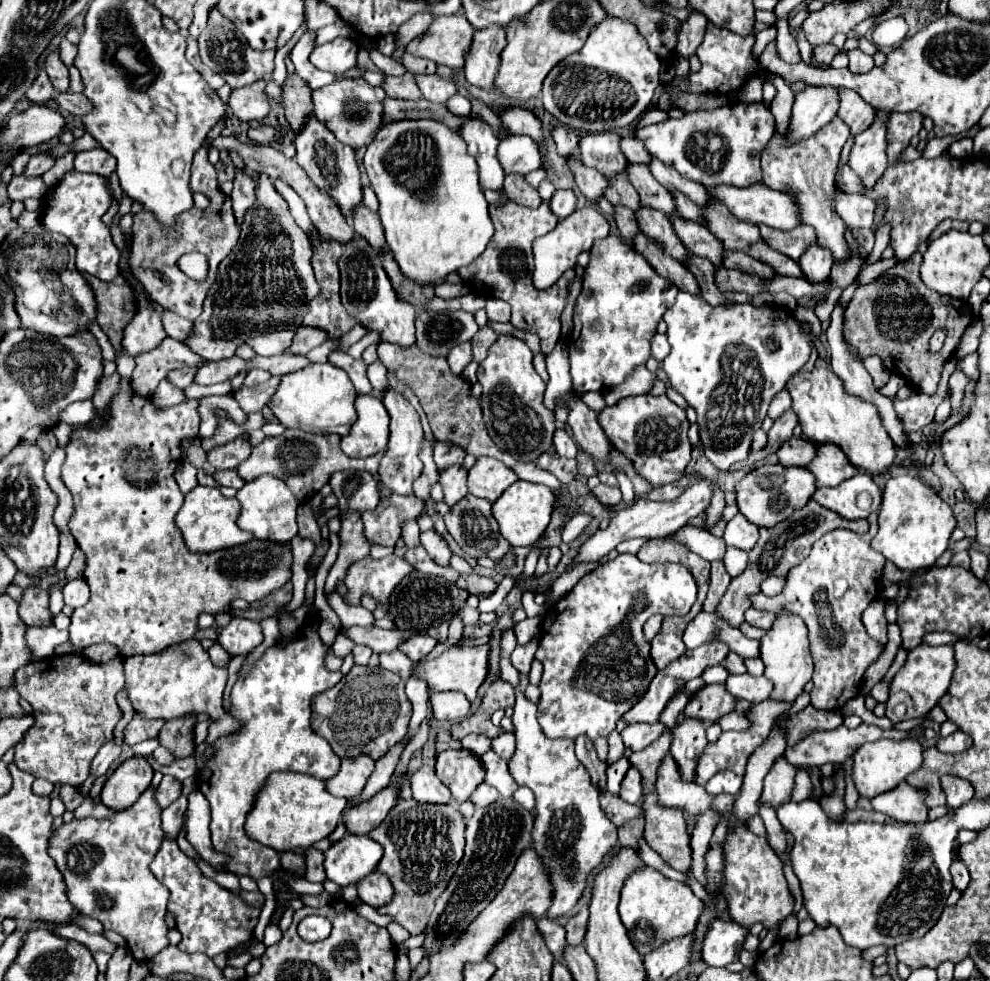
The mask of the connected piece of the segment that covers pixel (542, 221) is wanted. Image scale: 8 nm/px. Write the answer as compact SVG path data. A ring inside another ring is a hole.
M511 200L499 206L489 206L491 220L495 224L495 234L491 242L487 244L485 252L469 266L459 268L457 274L463 282L467 282L473 288L481 288L485 296L501 298L511 304L511 322L513 326L521 330L529 330L541 338L541 352L533 356L533 366L539 372L542 380L548 382L549 375L545 370L545 354L549 354L557 340L559 340L559 314L563 312L569 296L569 284L575 278L575 270L567 270L561 280L557 280L547 290L537 290L531 282L531 270L533 270L533 258L531 258L531 244L537 236L543 236L551 232L557 226L557 216L549 210L549 202L543 202L539 208L525 208ZM507 252L507 270L503 270L503 256Z

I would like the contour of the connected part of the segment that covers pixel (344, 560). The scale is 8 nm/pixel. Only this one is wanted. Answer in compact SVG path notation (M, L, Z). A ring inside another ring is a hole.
M343 512L341 514L341 548L337 562L329 570L327 582L325 582L325 594L337 592L337 584L345 580L345 572L353 562L359 562L369 554L369 544L363 536L363 522L359 512Z

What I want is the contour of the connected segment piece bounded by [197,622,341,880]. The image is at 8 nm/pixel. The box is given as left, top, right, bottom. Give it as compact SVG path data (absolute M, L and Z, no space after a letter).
M311 622L301 628L299 640L285 648L269 648L255 664L253 672L249 676L239 676L231 690L231 716L245 722L245 726L241 732L215 742L215 756L211 756L205 770L197 776L197 788L211 806L211 844L217 852L231 858L223 866L225 872L259 880L283 870L279 854L273 852L273 848L249 840L243 828L271 772L297 770L319 780L329 780L339 772L341 758L331 750L329 742L311 728L311 698L333 688L341 680L341 672L325 670L325 654L327 648Z

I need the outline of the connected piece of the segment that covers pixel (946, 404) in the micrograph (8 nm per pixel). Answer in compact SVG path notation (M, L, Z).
M948 389L947 397L945 398L944 402L942 402L938 406L936 410L935 419L934 419L936 422L942 423L946 421L947 418L950 416L951 413L950 395L951 391L950 389Z

